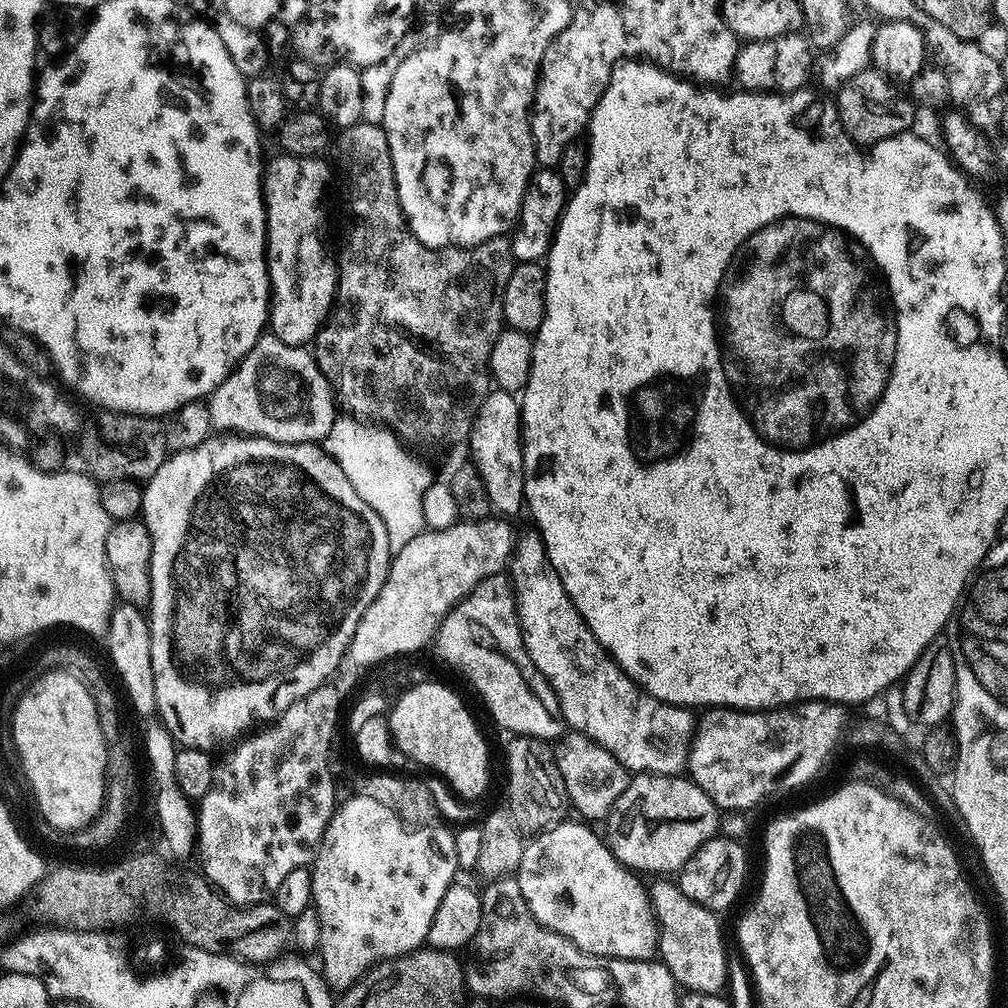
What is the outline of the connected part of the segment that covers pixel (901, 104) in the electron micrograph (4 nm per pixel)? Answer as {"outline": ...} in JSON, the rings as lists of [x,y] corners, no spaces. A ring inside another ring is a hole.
{"outline":[[[875,70],[854,74],[854,78],[839,85],[837,92],[840,93],[834,96],[836,112],[846,134],[858,146],[871,146],[891,136],[905,135],[911,129],[908,127],[916,120],[917,105],[896,88],[899,87],[893,81]]]}

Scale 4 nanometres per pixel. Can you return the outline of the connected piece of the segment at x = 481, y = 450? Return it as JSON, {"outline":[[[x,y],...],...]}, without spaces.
{"outline":[[[499,390],[489,391],[488,397],[482,402],[478,414],[472,423],[467,447],[472,447],[471,463],[475,464],[482,482],[485,483],[486,494],[489,496],[491,511],[504,518],[512,518],[519,508],[525,507],[524,502],[524,445],[522,443],[522,425],[520,423],[520,400],[513,393]]]}

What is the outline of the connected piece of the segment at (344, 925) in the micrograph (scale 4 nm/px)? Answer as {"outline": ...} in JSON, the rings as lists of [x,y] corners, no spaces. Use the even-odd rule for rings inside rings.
{"outline":[[[355,794],[349,797],[333,812],[311,865],[312,907],[316,908],[321,923],[319,967],[324,983],[332,990],[357,984],[380,961],[405,956],[421,947],[427,941],[430,922],[434,922],[434,910],[438,910],[442,894],[446,894],[458,875],[454,835],[448,834],[443,840],[431,832],[431,827],[413,830],[381,803]]]}

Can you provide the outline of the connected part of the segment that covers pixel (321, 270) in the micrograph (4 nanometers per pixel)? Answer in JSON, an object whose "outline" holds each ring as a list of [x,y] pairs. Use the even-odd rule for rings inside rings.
{"outline":[[[279,154],[272,161],[267,161],[264,169],[264,221],[268,238],[266,241],[266,255],[268,258],[268,286],[270,289],[270,332],[282,342],[290,346],[304,346],[309,342],[315,341],[316,332],[324,325],[331,311],[332,302],[336,298],[336,269],[337,261],[328,257],[328,252],[324,249],[324,236],[320,231],[324,228],[324,187],[328,184],[328,168],[323,164],[323,159],[315,156],[290,156]]]}

